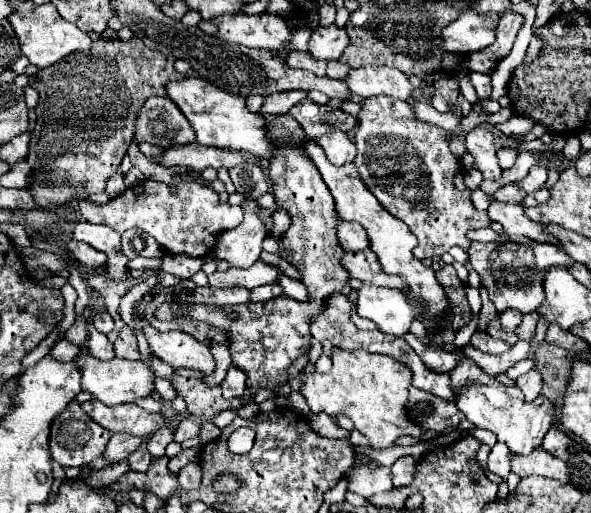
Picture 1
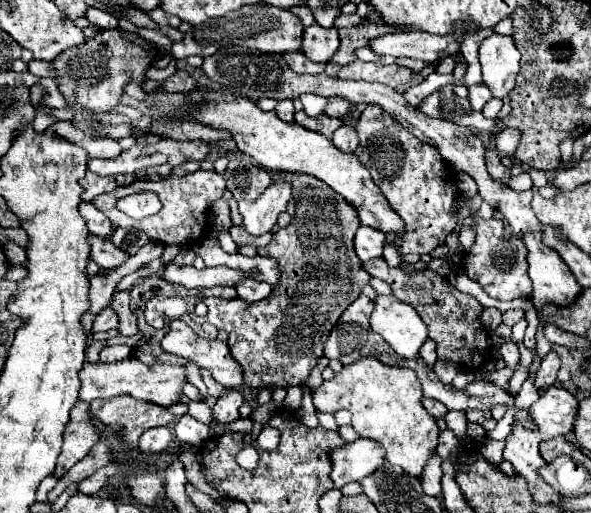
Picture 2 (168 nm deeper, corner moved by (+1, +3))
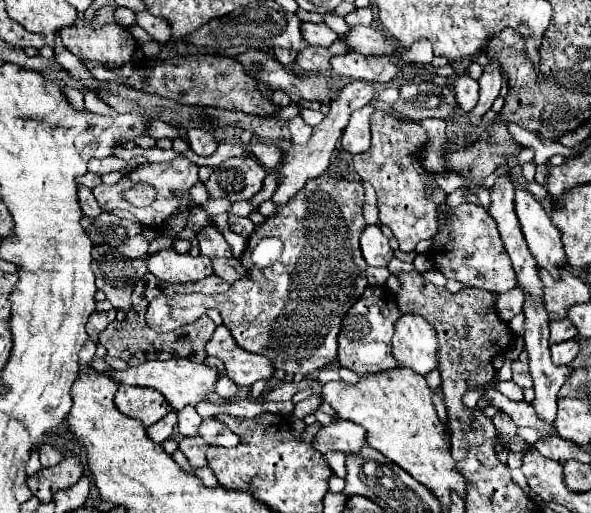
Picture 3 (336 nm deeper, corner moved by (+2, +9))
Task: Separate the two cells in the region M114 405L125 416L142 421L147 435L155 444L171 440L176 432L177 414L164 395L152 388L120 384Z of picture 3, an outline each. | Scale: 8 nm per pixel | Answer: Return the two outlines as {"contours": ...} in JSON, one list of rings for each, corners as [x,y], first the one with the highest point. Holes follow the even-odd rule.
{"contours":[[[[120,384],[115,392],[114,405],[125,416],[142,421],[145,427],[151,426],[171,412],[172,405],[164,395],[152,388]]],[[[175,409],[171,410],[164,418],[158,420],[151,426],[146,427],[147,435],[155,444],[162,444],[166,440],[171,440],[172,435],[176,432],[177,414]]]]}

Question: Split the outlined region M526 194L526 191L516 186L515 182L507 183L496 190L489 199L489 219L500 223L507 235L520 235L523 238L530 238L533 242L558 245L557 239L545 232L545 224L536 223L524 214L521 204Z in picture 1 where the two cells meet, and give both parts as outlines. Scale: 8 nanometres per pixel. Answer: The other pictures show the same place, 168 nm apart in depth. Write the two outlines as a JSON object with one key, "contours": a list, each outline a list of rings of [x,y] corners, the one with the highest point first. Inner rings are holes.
{"contours":[[[[515,182],[507,183],[502,188],[496,190],[492,196],[493,200],[499,200],[502,203],[522,204],[526,197],[526,191],[520,186],[516,186]]],[[[489,199],[490,204],[487,209],[489,219],[500,223],[503,227],[503,232],[507,235],[520,235],[523,238],[530,238],[533,242],[558,245],[557,239],[545,232],[545,224],[536,223],[526,214],[524,214],[523,205],[520,203],[502,203],[499,200]]]]}

